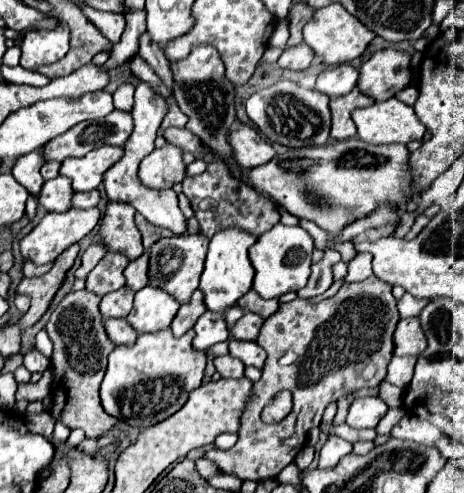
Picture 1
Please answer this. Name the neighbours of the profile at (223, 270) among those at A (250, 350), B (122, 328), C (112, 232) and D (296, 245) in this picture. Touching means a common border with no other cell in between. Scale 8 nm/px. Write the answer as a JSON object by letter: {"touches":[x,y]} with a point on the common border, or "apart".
{"A":"apart","B":"apart","C":"apart","D":{"touches":[251,263]}}

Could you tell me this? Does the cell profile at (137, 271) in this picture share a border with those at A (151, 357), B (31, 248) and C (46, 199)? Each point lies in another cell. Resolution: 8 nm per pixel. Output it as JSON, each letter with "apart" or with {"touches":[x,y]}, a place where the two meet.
{"A":"apart","B":"apart","C":"apart"}

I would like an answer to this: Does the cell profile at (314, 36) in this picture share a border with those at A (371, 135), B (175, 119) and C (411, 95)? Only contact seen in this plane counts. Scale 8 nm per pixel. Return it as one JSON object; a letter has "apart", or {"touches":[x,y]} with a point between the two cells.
{"A":"apart","B":"apart","C":"apart"}

